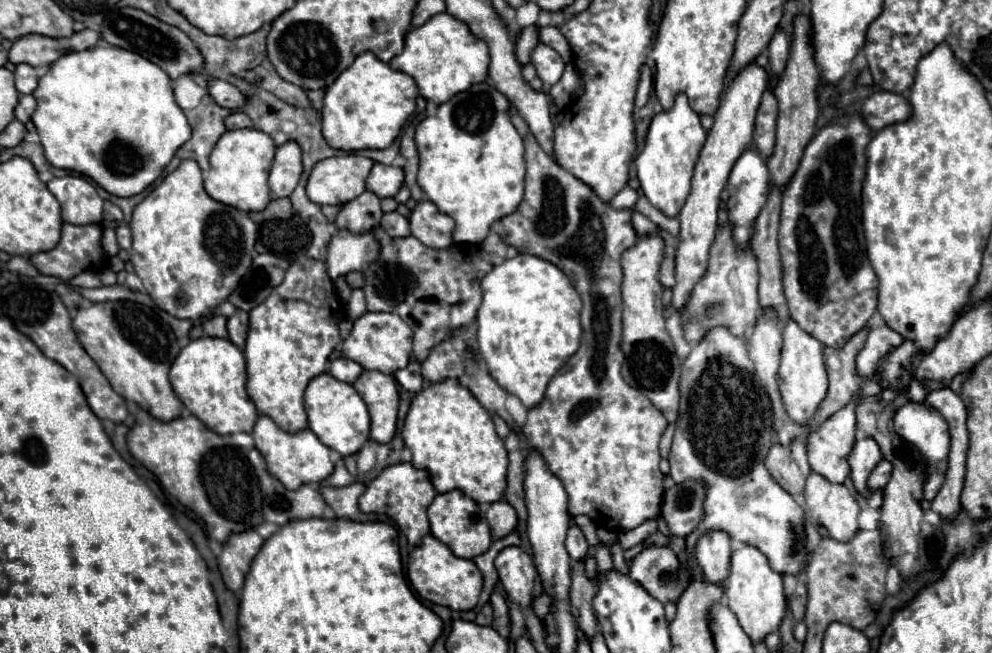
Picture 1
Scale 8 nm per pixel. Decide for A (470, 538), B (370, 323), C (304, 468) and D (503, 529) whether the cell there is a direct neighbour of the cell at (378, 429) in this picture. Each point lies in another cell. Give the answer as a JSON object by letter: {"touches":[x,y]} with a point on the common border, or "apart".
{"A":"apart","B":{"touches":[380,371]},"C":"apart","D":"apart"}

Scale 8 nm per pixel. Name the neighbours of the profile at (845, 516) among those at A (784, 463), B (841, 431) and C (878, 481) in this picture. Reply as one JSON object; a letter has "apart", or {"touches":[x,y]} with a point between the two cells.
{"A":{"touches":[804,486]},"B":{"touches":[828,478]},"C":"apart"}

